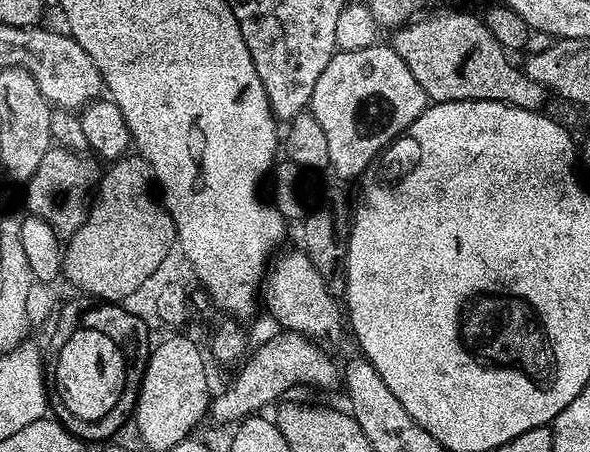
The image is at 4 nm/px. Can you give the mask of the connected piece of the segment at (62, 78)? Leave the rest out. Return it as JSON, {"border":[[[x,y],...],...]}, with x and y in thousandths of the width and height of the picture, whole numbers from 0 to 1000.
{"border":[[[59,71],[51,73],[53,88],[59,95],[59,108],[53,115],[53,142],[49,155],[81,223],[92,237],[115,243],[139,241],[142,230],[153,230],[176,201],[175,175],[151,119],[137,111],[137,102],[119,80],[100,71]]]}

